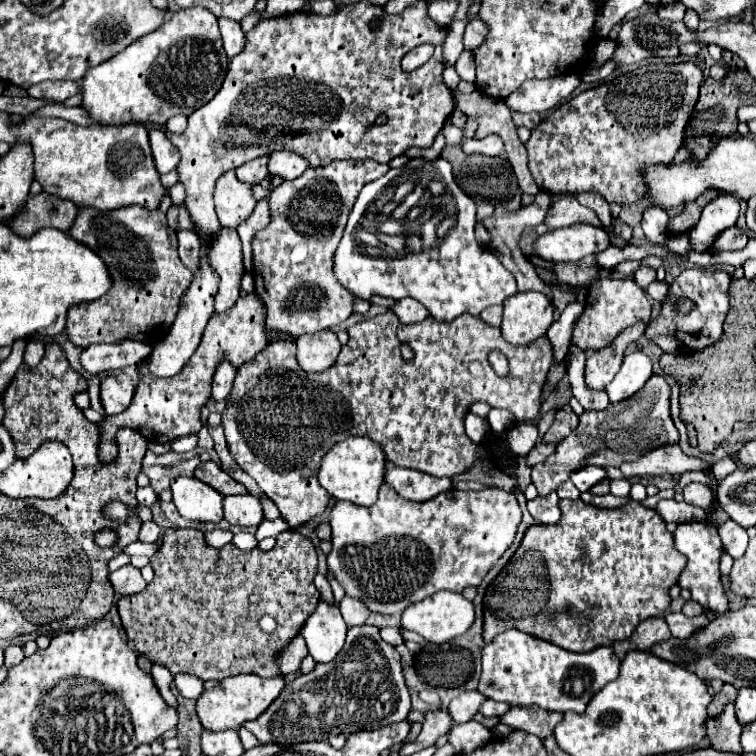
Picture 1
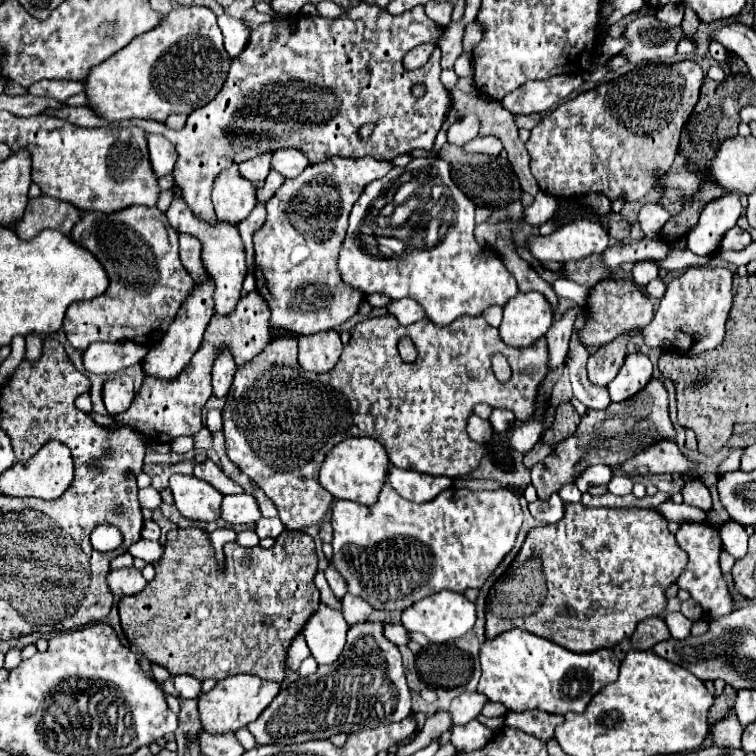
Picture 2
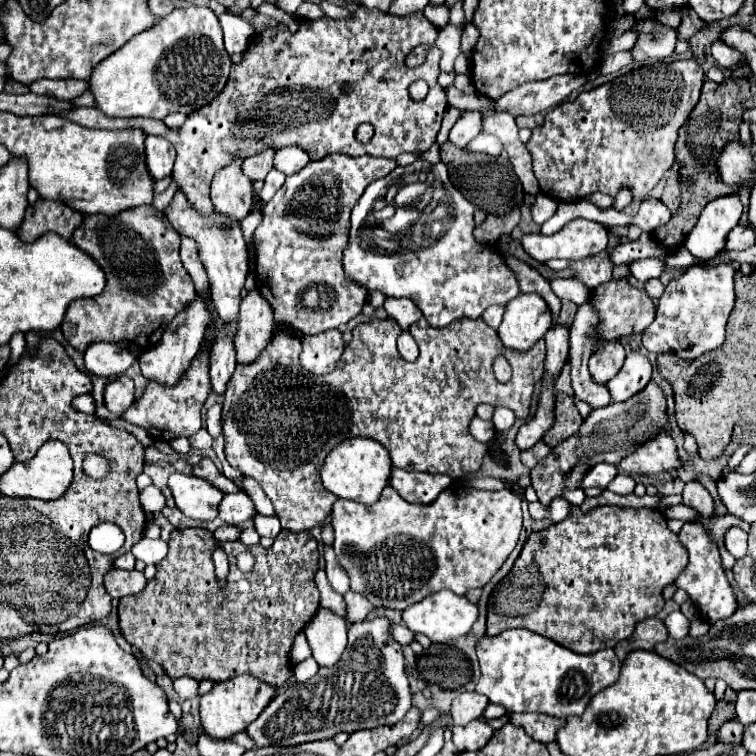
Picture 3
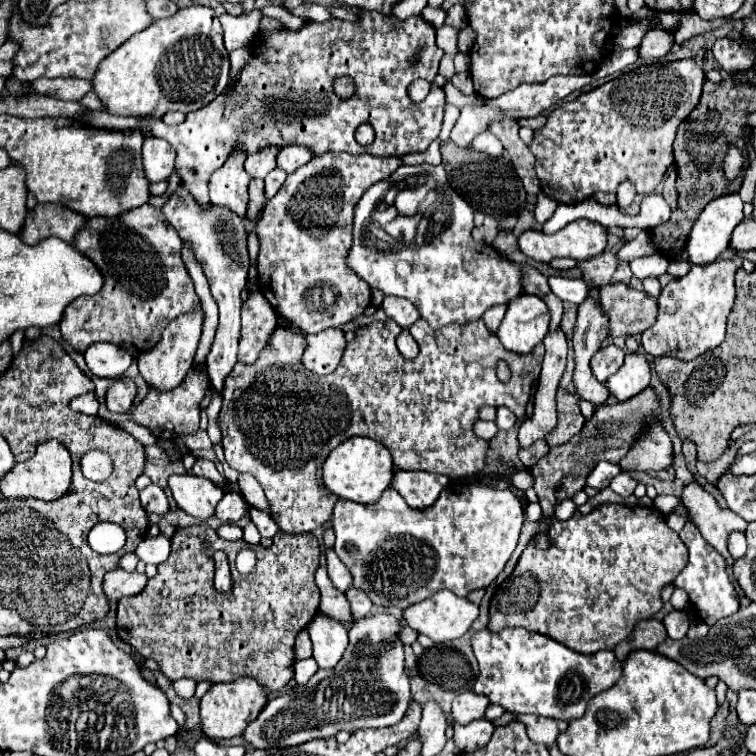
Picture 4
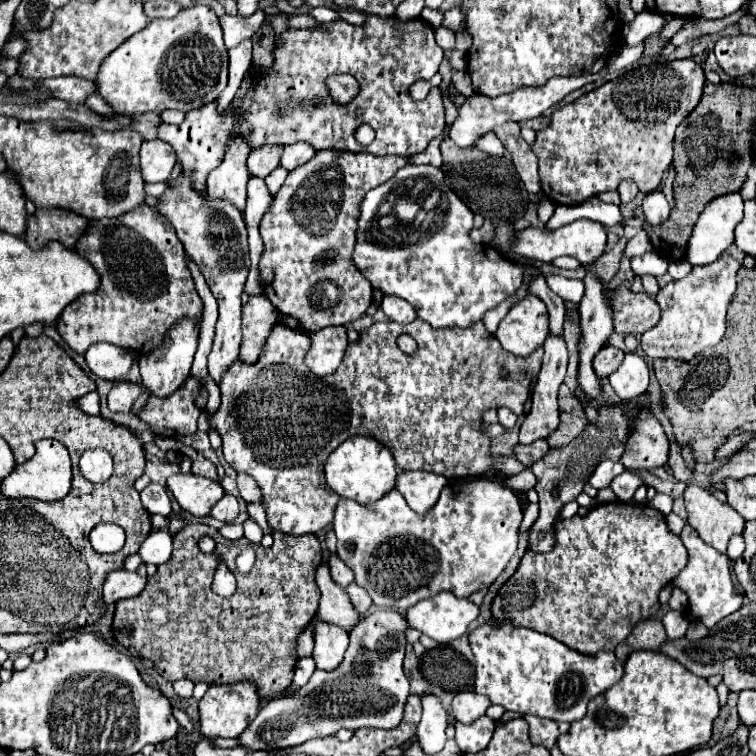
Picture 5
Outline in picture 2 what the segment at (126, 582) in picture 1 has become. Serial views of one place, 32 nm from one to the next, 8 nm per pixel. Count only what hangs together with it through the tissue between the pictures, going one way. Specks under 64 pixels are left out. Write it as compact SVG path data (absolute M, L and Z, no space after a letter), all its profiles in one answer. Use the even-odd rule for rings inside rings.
M130 566L130 568L112 570L108 574L108 586L114 596L130 596L130 594L142 592L142 588L146 586L146 580L142 578L140 570Z

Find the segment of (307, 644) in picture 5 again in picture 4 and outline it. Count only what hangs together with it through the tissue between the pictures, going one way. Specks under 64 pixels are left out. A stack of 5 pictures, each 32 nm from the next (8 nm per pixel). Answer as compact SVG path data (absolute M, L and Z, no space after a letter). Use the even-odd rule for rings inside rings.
M302 630L302 632L296 636L296 644L294 644L294 660L304 660L304 658L310 658L310 656L312 656L312 644L310 644L308 632Z

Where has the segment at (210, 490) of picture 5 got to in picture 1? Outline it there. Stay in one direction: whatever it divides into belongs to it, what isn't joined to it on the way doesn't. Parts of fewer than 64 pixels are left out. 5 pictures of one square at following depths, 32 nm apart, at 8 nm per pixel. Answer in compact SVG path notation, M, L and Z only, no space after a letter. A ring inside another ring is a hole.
M172 478L172 500L186 520L218 524L224 518L224 496L196 478Z

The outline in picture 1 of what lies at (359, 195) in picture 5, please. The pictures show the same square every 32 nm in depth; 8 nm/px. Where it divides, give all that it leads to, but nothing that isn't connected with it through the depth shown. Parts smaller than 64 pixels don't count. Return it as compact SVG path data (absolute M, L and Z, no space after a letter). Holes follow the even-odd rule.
M334 160L322 168L308 168L302 176L290 182L282 182L270 194L272 222L260 230L252 240L254 254L254 284L256 294L266 308L266 328L274 332L298 338L302 334L314 334L344 322L352 314L354 296L342 288L332 274L332 256L346 228L346 220L352 212L354 200L364 184L378 180L388 172L388 164L374 160Z

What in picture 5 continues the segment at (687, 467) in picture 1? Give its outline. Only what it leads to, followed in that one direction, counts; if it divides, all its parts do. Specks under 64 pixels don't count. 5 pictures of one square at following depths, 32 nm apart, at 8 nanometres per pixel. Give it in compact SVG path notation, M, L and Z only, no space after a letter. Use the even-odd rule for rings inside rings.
M638 412L626 452L620 458L626 470L656 470L668 466L670 440L652 412Z

